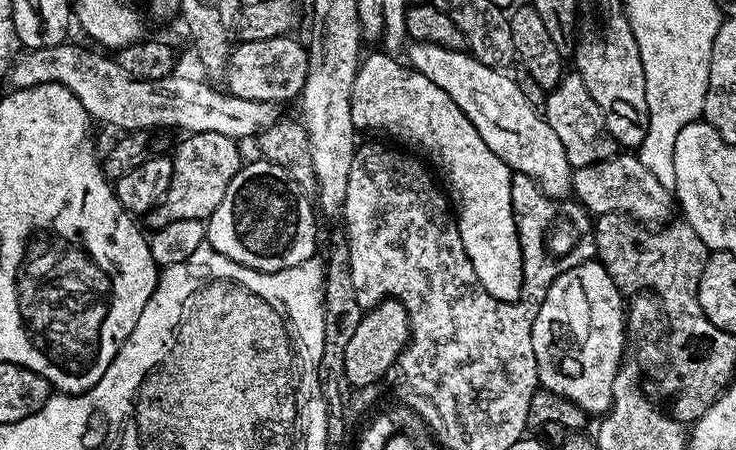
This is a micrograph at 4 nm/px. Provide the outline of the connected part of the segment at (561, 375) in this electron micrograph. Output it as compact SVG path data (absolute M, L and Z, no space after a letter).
M589 262L561 272L550 286L546 298L540 303L540 309L534 318L532 327L539 387L545 392L553 392L574 402L589 414L607 413L612 406L614 378L619 374L622 361L625 359L623 358L624 332L626 333L625 316L625 297L620 287L610 278L603 264Z

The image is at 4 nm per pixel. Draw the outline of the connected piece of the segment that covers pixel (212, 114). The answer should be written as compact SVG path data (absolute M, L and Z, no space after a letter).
M65 42L49 48L34 48L21 51L10 69L11 87L33 88L39 84L61 84L66 86L82 102L82 106L88 112L93 121L101 120L104 124L113 124L124 132L139 132L141 130L160 130L164 128L185 128L185 133L213 132L214 134L226 134L231 140L243 141L243 136L259 137L267 128L272 128L281 119L281 105L274 102L250 102L250 98L238 98L218 92L211 83L203 84L200 80L191 80L188 76L173 74L161 80L134 80L122 66L118 66L111 55L103 51L91 52L88 48L79 48L73 42Z

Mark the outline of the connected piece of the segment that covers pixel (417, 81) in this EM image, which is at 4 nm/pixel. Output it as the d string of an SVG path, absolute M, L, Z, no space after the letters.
M377 50L373 56L365 55L361 59L352 87L350 118L357 130L364 131L365 128L368 132L381 132L382 135L389 136L389 138L384 137L389 141L399 142L401 145L409 144L409 146L404 146L409 149L417 148L417 150L412 149L417 153L425 152L425 154L420 154L427 157L431 167L439 173L442 180L442 175L444 175L443 183L454 205L454 226L460 231L462 246L470 258L470 266L474 266L474 274L478 282L482 282L484 289L494 298L512 304L515 300L519 300L520 291L524 289L520 235L516 229L516 219L512 209L513 171L508 168L502 158L498 158L498 155L486 146L478 130L470 122L470 118L458 108L454 99L450 98L446 91L416 72L407 63L399 64L400 62L397 57L387 55L380 50Z

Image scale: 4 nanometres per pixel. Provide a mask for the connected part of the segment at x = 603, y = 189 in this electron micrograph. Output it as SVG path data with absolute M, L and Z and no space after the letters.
M622 152L602 162L575 169L572 173L571 191L581 207L591 215L623 212L645 226L667 223L672 218L670 216L673 210L676 210L673 191L663 186L662 182L642 165L640 158L630 152Z

